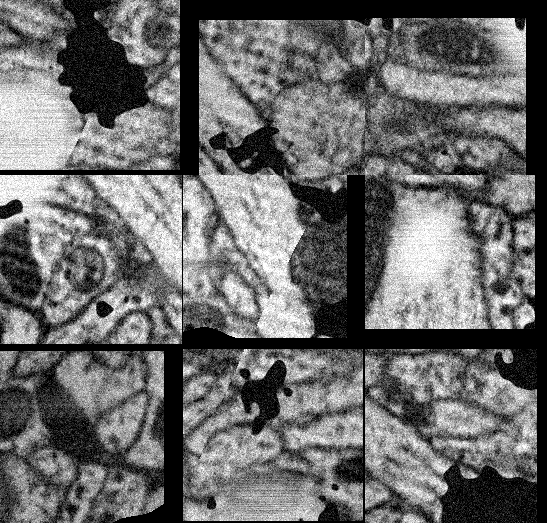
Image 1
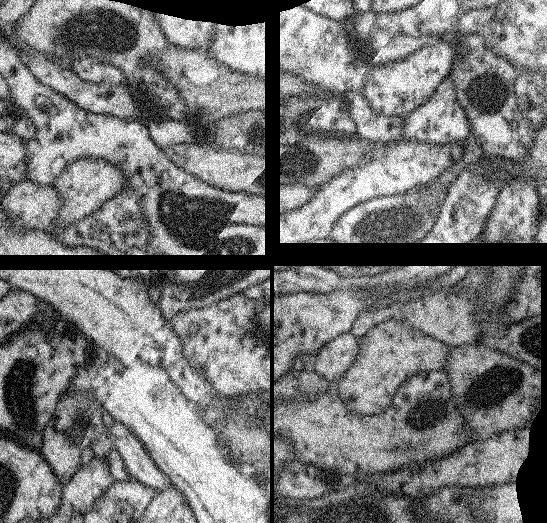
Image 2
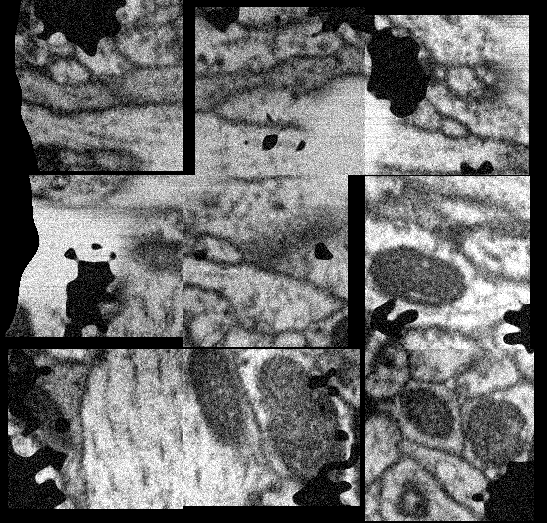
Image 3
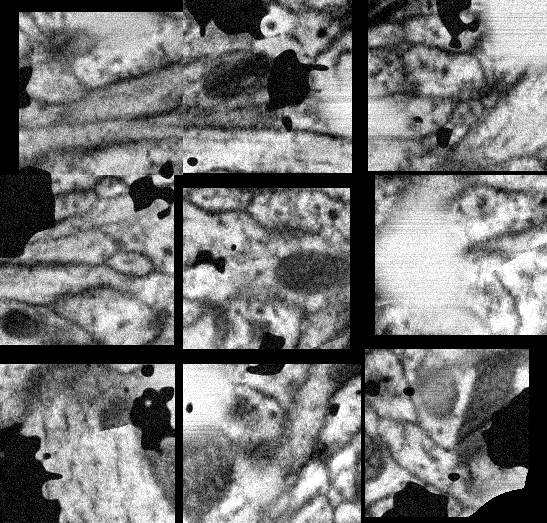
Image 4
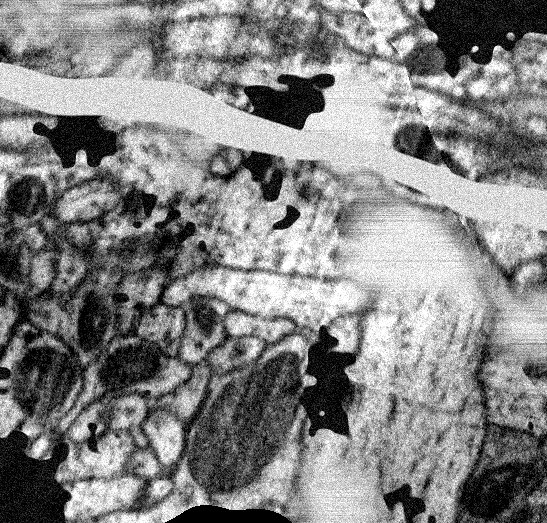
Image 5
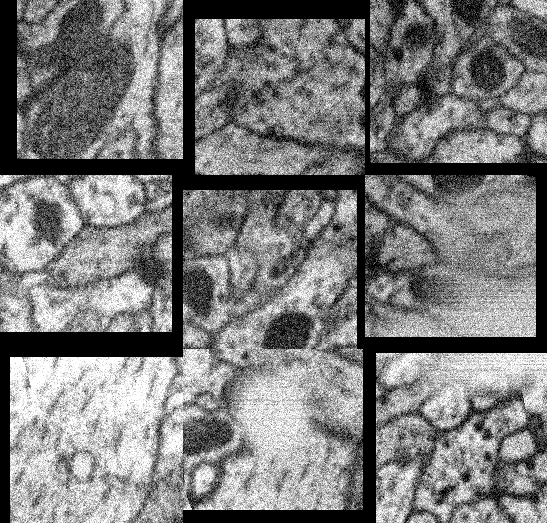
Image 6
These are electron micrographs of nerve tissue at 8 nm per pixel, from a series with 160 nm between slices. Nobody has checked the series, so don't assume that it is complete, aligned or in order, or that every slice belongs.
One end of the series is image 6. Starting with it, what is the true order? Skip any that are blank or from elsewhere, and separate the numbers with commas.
6, 5, 3, 4, 1, 2

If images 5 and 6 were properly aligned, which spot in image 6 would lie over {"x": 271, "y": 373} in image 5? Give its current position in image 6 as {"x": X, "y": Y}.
{"x": 119, "y": 39}

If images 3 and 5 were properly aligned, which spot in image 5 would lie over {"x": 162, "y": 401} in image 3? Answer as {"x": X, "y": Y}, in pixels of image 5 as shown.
{"x": 402, "y": 440}

